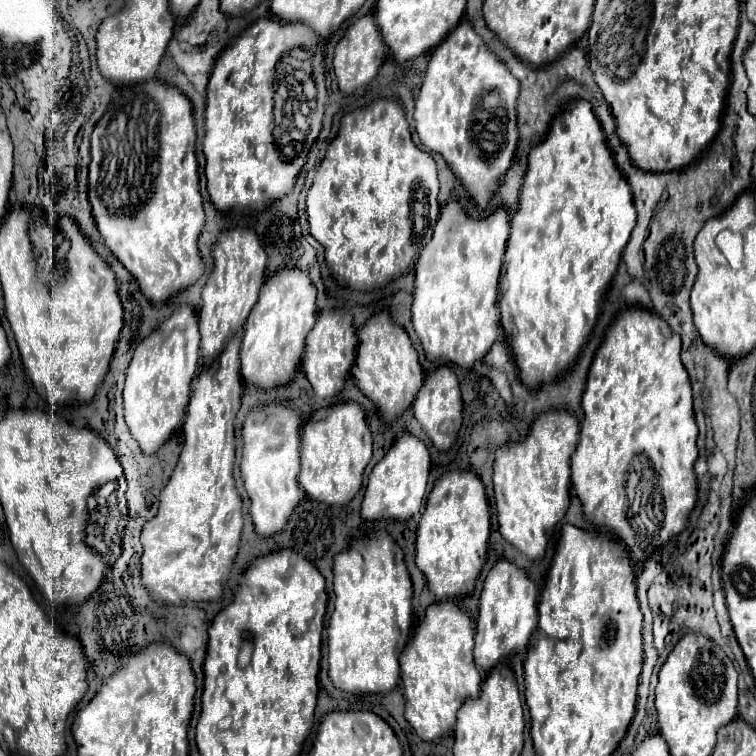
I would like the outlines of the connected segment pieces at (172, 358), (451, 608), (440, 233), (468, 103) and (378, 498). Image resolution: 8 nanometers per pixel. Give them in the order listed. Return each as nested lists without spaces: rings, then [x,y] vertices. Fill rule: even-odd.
[[[180,306],[136,348],[126,370],[124,420],[144,454],[154,454],[182,426],[190,400],[190,384],[198,372],[200,332],[194,308]]]
[[[442,602],[426,610],[424,620],[412,634],[408,648],[400,654],[402,690],[406,696],[406,720],[422,740],[436,740],[450,734],[456,714],[468,698],[480,694],[480,672],[472,664],[474,622],[452,602]]]
[[[452,198],[440,212],[434,236],[424,246],[420,260],[416,262],[416,282],[414,282],[414,304],[412,304],[412,324],[424,348],[428,360],[446,358],[462,368],[472,368],[480,362],[490,346],[498,338],[498,280],[502,272],[502,258],[506,252],[506,240],[510,234],[508,212],[498,206],[490,216],[476,218],[466,214],[458,200]]]
[[[462,22],[432,52],[416,98],[414,120],[422,144],[446,160],[466,188],[468,200],[480,212],[486,210],[488,202],[498,192],[514,160],[518,146],[518,92],[518,78],[488,50],[474,28],[468,22]]]
[[[410,434],[400,436],[394,442],[394,446],[386,452],[386,456],[370,472],[370,480],[362,500],[362,518],[368,522],[412,518],[422,508],[428,474],[430,474],[430,452],[426,444]]]

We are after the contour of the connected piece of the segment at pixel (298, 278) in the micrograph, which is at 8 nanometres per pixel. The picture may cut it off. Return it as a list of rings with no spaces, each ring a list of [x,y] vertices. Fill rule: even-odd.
[[[286,268],[284,272],[270,276],[262,286],[260,300],[244,326],[246,332],[240,352],[240,374],[244,382],[260,390],[276,390],[286,386],[302,362],[306,336],[316,324],[316,314],[316,288],[306,272]]]

